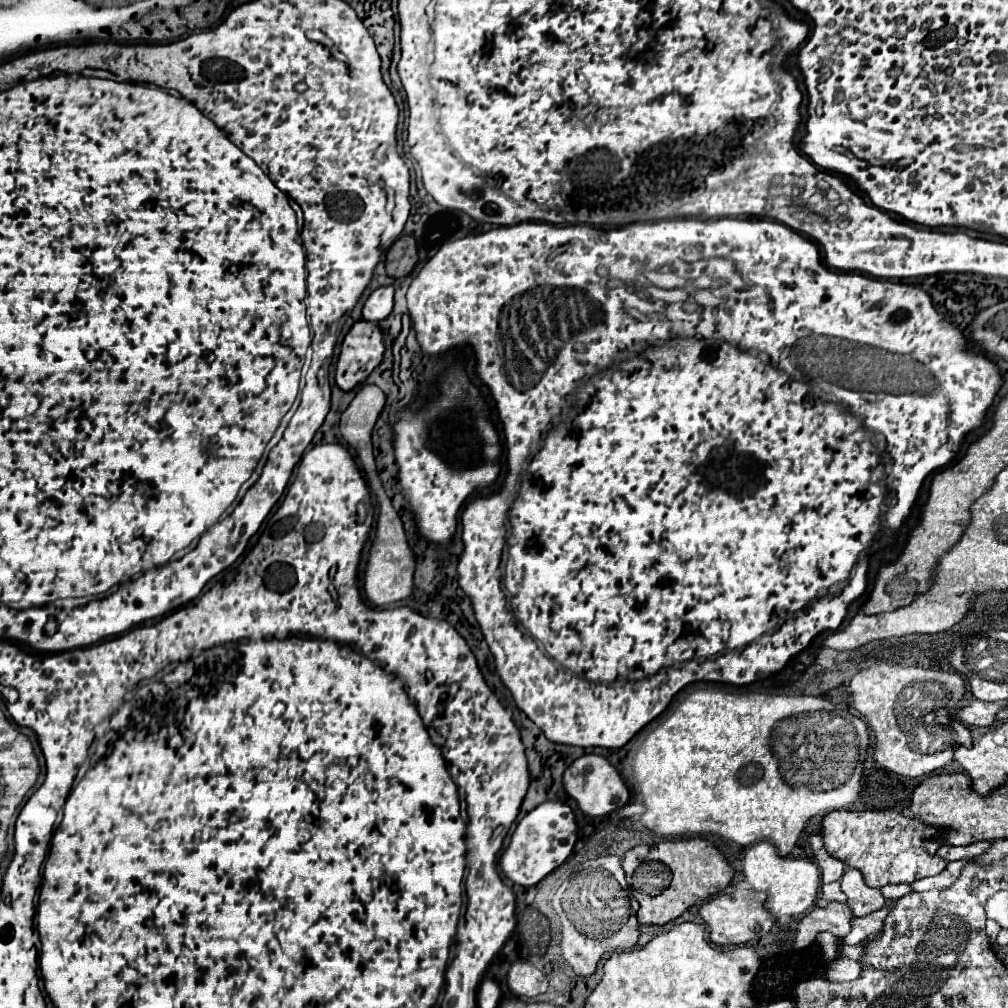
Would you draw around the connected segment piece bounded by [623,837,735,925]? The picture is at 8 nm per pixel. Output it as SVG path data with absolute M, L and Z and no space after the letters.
M701 837L681 839L681 841L661 841L657 845L633 847L631 851L625 853L625 859L623 859L623 869L627 873L627 879L631 881L635 869L647 861L663 861L665 865L669 865L673 879L671 879L671 885L657 897L649 897L641 891L633 891L633 897L641 905L639 913L637 913L639 923L645 923L645 925L665 925L669 921L675 921L687 909L707 901L711 895L723 891L735 875L733 867L727 863L725 855L713 843L709 843L707 839L701 839Z

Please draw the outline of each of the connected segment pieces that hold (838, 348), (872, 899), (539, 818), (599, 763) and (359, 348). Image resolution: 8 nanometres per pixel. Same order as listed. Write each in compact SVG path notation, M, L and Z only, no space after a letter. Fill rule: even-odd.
M723 217L723 219L717 219L717 221L701 221L701 219L669 219L669 221L657 221L657 223L633 223L633 225L625 225L625 226L622 226L622 227L620 227L620 228L610 228L610 229L597 229L597 227L591 227L591 225L567 225L567 227L559 227L559 225L549 225L549 223L545 223L545 222L535 222L535 221L531 221L531 222L523 222L523 223L519 223L519 225L513 225L513 227L495 227L495 229L491 229L491 231L487 231L487 233L479 233L479 235L469 235L469 237L463 237L463 239L457 239L457 241L449 241L449 243L445 243L445 245L443 245L443 247L441 247L441 249L439 249L439 251L437 251L437 255L435 255L435 257L433 257L433 259L431 259L431 261L427 261L427 263L425 263L425 267L423 267L423 269L421 269L421 271L419 271L419 275L417 275L417 277L415 277L415 279L413 279L413 283L411 283L411 287L409 287L409 291L407 291L407 309L409 309L409 317L411 317L411 323L413 323L413 329L415 329L415 337L417 337L417 343L419 343L419 345L421 345L421 351L423 351L423 353L427 353L427 355L431 355L431 357L441 357L441 355L445 355L445 353L447 353L447 351L449 351L449 349L455 349L455 347L465 347L465 345L469 345L469 347L471 347L471 349L473 349L473 353L475 353L475 359L477 359L477 367L475 367L475 373L477 373L477 377L479 377L479 379L481 379L481 383L485 383L485 385L487 385L487 387L489 387L489 391L491 391L491 397L493 397L493 401L495 401L495 407L497 407L497 417L499 417L499 421L501 421L501 431L503 431L503 435L505 435L505 447L507 447L507 455L505 455L505 457L507 457L507 469L508 469L508 471L507 471L507 476L506 476L506 478L505 478L505 480L504 480L504 484L503 484L503 488L502 488L502 490L501 490L501 491L500 491L500 492L499 492L499 493L498 493L498 494L496 494L496 495L489 495L489 497L475 497L475 499L473 499L473 501L471 501L471 503L469 503L469 505L467 505L467 507L465 507L465 511L463 511L463 515L461 515L461 519L463 519L463 521L461 521L461 523L463 523L463 533L461 533L461 541L463 541L463 553L461 553L461 557L459 557L459 563L457 563L457 573L459 573L459 587L461 587L461 589L463 589L463 591L465 591L465 593L467 593L467 595L469 595L469 599L471 599L471 605L473 605L473 611L475 611L475 619L477 619L477 623L479 623L479 627L481 627L481 633L483 633L483 635L485 635L485 641L487 641L487 645L489 645L489 651L491 651L491 653L493 653L493 657L495 657L495 665L497 665L497 673L499 673L499 677L501 677L501 683L503 683L503 685L505 685L505 687L507 687L507 689L509 689L509 691L511 691L511 695L513 695L513 701L515 701L515 705L517 705L517 707L519 707L519 709L521 709L521 711L523 711L523 713L525 713L525 715L527 715L527 717L529 717L529 719L531 719L531 721L533 721L533 723L535 723L535 725L537 725L537 727L539 727L539 729L541 729L541 731L543 731L543 733L545 733L545 737L547 737L547 739L549 739L549 741L553 741L553 743L561 743L561 745L573 745L573 747L607 747L607 749L617 749L617 747L623 747L623 745L625 745L625 743L627 743L627 741L629 741L629 739L631 739L631 737L633 737L633 735L635 735L635 733L639 733L639 731L641 731L641 729L643 729L643 727L645 727L645 725L647 725L647 723L649 723L649 721L653 721L653 719L655 719L655 717L657 717L657 715L659 715L659 713L663 713L663 711L665 711L665 709L667 709L667 705L669 705L669 703L671 703L671 699L673 699L673 697L675 697L675 695L677 695L677 693L679 693L679 691L681 691L681 689L683 689L683 687L685 687L685 685L689 685L689 683L695 683L695 681L715 681L715 683L731 683L731 685L749 685L749 683L753 683L753 681L759 681L759 679L767 679L767 677L771 677L771 675L775 675L775 673L779 673L779 671L783 671L783 669L785 669L785 667L787 667L787 663L789 663L789 661L791 661L791 659L793 659L793 657L797 657L797 655L799 655L799 653L801 653L801 651L803 651L803 649L807 649L807 647L809 647L809 643L811 643L811 641L813 641L813 639L815 639L815 637L817 637L817 635L819 635L819 633L823 633L823 631L835 631L835 629L839 629L839 625L841 625L841 623L843 623L843 619L845 619L845 615L847 615L847 607L849 607L849 605L851 605L851 603L853 603L853 601L857 601L857 599L859 599L859 597L861 597L861 595L863 595L863 593L865 593L865 589L867 589L867 573L868 573L868 568L869 568L869 563L868 563L868 562L867 562L867 559L868 559L868 558L864 558L864 555L863 555L863 553L865 553L865 551L867 551L867 549L869 549L869 550L870 550L870 552L873 552L873 553L874 553L874 552L875 552L875 551L879 551L879 552L881 552L881 551L882 551L882 550L883 550L883 547L885 547L885 545L890 545L890 544L894 544L894 543L896 543L896 538L895 538L895 537L896 537L896 533L897 533L897 532L898 532L898 531L899 531L899 530L900 530L900 529L901 529L901 528L902 528L902 526L903 526L903 524L904 524L904 523L905 523L905 522L906 522L906 521L907 521L907 520L908 520L908 519L909 519L909 515L911 515L911 509L913 509L913 505L915 505L915 501L917 501L917 499L919 499L919 489L921 489L921 487L923 487L923 483L925 483L925 479L927 479L927 477L929 477L929 475L931 475L931 473L933 473L933 471L937 471L937 469L941 469L941 467L947 467L947 465L949 465L949 463L953 463L953 461L955 461L955 457L957 457L957 453L959 453L959 449L961 449L961 445L963 445L963 439L965 439L965 437L967 437L967 435L969 435L969 433L971 433L971 431L975 431L975 429L979 429L979 427L983 427L983 423L985 423L985 417L987 417L987 409L989 409L989 407L991 407L991 405L993 405L993 401L995 401L995 395L997 395L997 391L999 391L999 387L1001 387L1001 385L1003 385L1003 375L1001 375L1001 371L999 371L999 367L997 367L997 365L995 365L995 363L993 363L993 361L991 361L991 359L989 359L989 357L985 357L985 355L981 355L981 353L975 353L975 351L969 351L969 349L967 349L967 341L965 341L965 337L963 337L963 333L961 333L961 331L959 331L959 329L957 329L957 327L955 327L955 325L951 325L951 323L949 323L949 321L947 321L947 319L945 319L945 317L943 317L943 315L939 315L939 313L937 313L937 309L935 309L935 307L933 307L933 301L931 301L931 297L929 297L929 295L927 295L927 293L925 293L925 291L923 291L923 289L919 289L919 287L917 287L917 286L915 286L915 285L910 285L910 284L906 284L906 283L903 283L903 282L901 282L901 281L896 281L896 282L892 282L892 281L890 281L890 280L885 280L885 279L877 279L877 278L872 278L872 277L865 277L865 275L859 275L859 273L837 273L837 271L831 271L831 269L829 269L829 267L825 267L825 265L823 265L823 259L821 259L821 253L819 253L819 247L817 247L817 245L815 245L815 243L813 243L813 241L809 241L809 239L805 239L805 237L801 237L801 235L799 235L799 233L795 233L795 231L793 231L793 229L789 229L789 227L785 227L785 225L779 225L779 223L775 223L775 221L763 221L763 219L729 219L729 217ZM657 265L664 265L664 266L666 266L666 269L668 269L668 270L671 270L671 271L674 271L674 272L676 272L676 274L677 274L677 275L678 275L678 276L679 276L679 277L681 277L681 278L683 278L683 279L688 279L688 280L695 280L695 279L697 279L697 278L698 278L698 277L699 277L699 276L701 276L701 275L702 275L702 274L704 274L704 273L705 273L705 274L708 274L708 275L709 275L709 276L710 276L710 277L712 277L712 278L721 278L721 277L723 277L723 279L727 279L727 281L729 281L729 283L727 283L727 285L725 285L725 287L721 287L721 289L715 289L715 291L713 291L713 293L715 293L715 295L717 295L717 297L727 297L727 301L725 301L725 303L721 303L721 305L719 305L719 307L713 307L713 309L703 309L703 311L701 311L701 315L699 315L699 319L697 319L697 320L696 320L696 321L693 321L693 319L691 319L691 315L697 315L697 313L685 313L685 314L684 314L684 309L683 309L683 307L682 307L682 306L683 306L683 302L678 302L678 303L672 303L672 304L665 304L665 305L664 305L664 306L663 306L663 308L662 308L662 309L661 309L661 310L660 310L660 309L658 309L658 310L656 310L656 307L654 307L654 304L653 304L653 301L652 301L652 299L651 299L651 298L650 298L650 295L649 295L649 294L648 294L648 292L647 292L647 291L646 291L646 290L644 290L644 289L642 289L642 288L640 288L640 287L639 287L639 285L637 285L637 284L649 284L649 281L648 281L648 280L647 280L647 278L646 278L646 277L643 277L643 275L641 275L641 273L639 273L639 269L646 269L646 270L651 270L651 269L657 269L657 268L658 268L658 266L657 266ZM693 337L697 337L697 339L701 339L701 337L705 337L705 339L725 339L725 341L693 341ZM865 427L869 427L869 429L871 429L871 431L875 431L875 433L881 433L881 435L885 435L885 441L887 441L887 451L889 451L889 455L891 455L891 461L889 461L889 463L887 463L887 465L881 465L881 463L883 463L883 457L881 457L881 445L877 445L877 441L873 441L873 433L869 433L869 429L865 429ZM867 509L871 509L871 517L867 517L867 523L865 523L865 511L867 511ZM507 515L509 515L509 539L507 539L507 545L509 545L509 547L507 547L507 563L505 563L505 571L503 571L503 585L505 585L505 593L503 593L503 587L501 587L501 579L499 579L499 571L497 571L497 567L499 567L499 561L501 561L501 551L503 551L503 547L505 547L505 537L507 537L507 527L505 527L505 519L507 519ZM845 581L849 581L849 583L847 583L847 585L845 585L845 589L843 589L843 593L839 593L839 597L837 597L837 595L833 595L833 593L829 593L829 591L831 591L831 589L833 589L833 587L835 587L835 585L843 585L843 583L845 583ZM745 645L751 645L751 653L743 653L743 651L745 651ZM733 649L743 649L743 651L741 651L741 653L739 653L739 655L737 655L737 657L721 657L721 653L733 653ZM661 669L663 669L663 671L665 671L665 673L667 673L667 675L661 675L661 673L659 673L659 671L661 671Z
M847 869L841 879L841 891L847 895L847 905L857 917L865 917L885 905L885 897L881 889L873 889L865 885L861 871Z
M561 801L541 803L519 821L509 847L501 855L501 869L505 877L509 877L513 883L523 887L537 885L553 869L563 865L565 859L571 855L577 843L577 831L579 829L575 823L575 815L567 803Z
M591 753L591 755L583 755L577 761L573 761L563 775L563 783L565 783L565 791L577 801L579 809L593 817L601 817L615 809L621 809L629 801L627 785L619 777L617 769L601 755Z
M357 321L341 345L341 355L337 361L337 385L343 391L351 391L363 383L369 373L383 361L385 345L383 333L377 323Z

